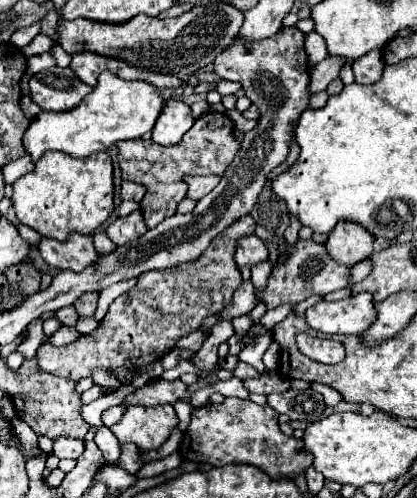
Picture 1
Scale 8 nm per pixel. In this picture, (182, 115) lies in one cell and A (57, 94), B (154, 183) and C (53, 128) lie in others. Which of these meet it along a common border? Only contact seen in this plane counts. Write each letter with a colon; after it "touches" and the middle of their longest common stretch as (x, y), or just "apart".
A: apart
B: touches (177, 141)
C: touches (159, 115)

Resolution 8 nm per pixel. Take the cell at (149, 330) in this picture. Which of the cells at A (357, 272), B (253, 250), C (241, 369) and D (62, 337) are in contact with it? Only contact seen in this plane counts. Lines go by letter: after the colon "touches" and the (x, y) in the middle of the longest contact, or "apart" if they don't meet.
A: apart
B: touches (237, 247)
C: apart
D: touches (64, 344)

